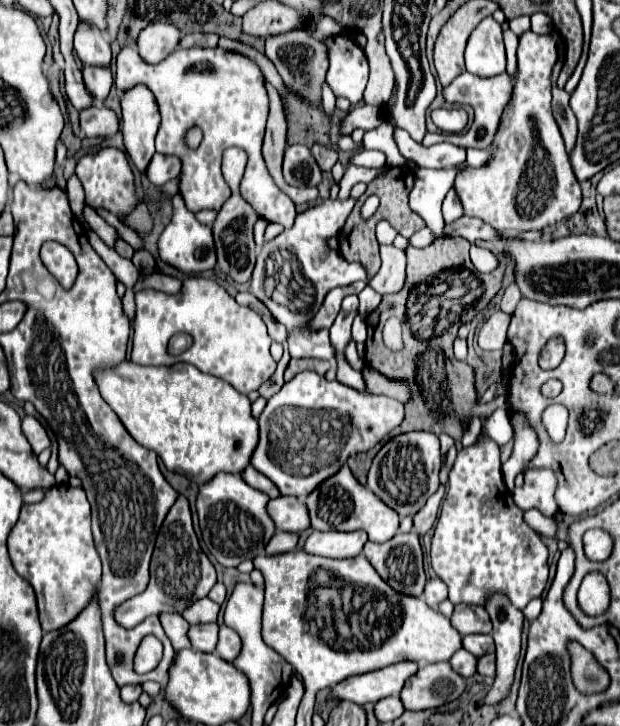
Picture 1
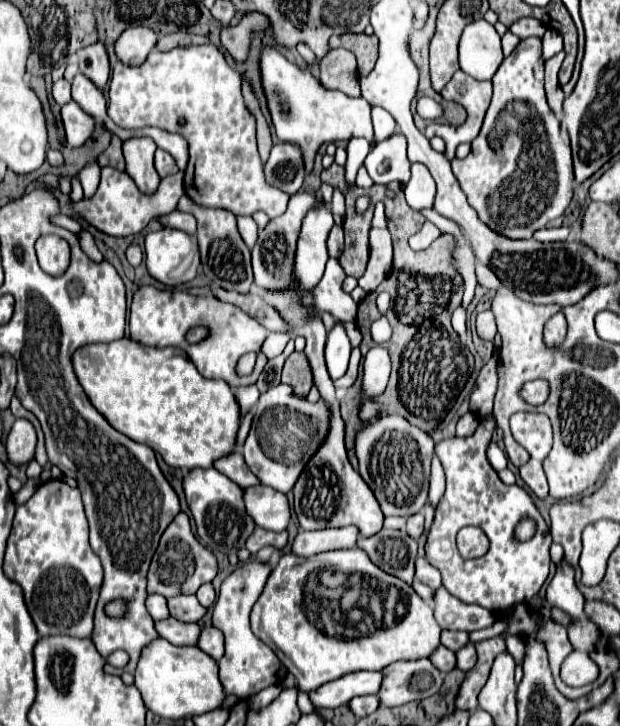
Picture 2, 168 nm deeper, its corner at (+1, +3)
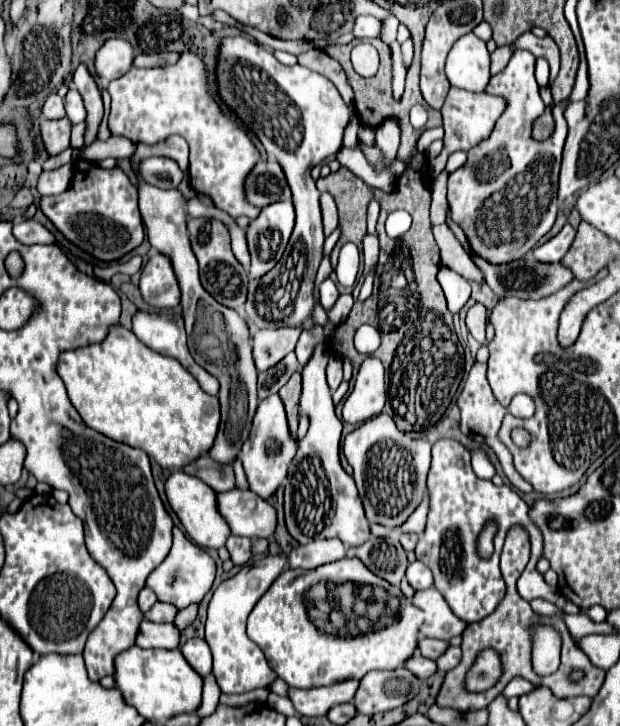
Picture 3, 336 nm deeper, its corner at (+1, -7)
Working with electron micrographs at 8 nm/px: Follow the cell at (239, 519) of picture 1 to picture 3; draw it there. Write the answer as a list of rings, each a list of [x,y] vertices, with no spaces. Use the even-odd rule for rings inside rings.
[[[174,471],[166,481],[166,495],[174,513],[180,517],[184,529],[200,547],[220,549],[226,545],[226,539],[232,535],[232,531],[230,531],[228,521],[218,511],[216,491],[212,487],[208,487],[204,481],[196,479],[194,475],[188,475],[184,471]]]

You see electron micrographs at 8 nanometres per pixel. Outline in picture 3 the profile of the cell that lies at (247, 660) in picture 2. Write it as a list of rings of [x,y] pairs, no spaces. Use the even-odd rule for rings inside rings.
[[[268,555],[258,559],[254,565],[242,567],[240,573],[222,581],[212,595],[208,605],[208,619],[206,619],[206,641],[212,649],[214,657],[214,677],[222,693],[246,693],[254,689],[266,689],[278,677],[270,665],[266,663],[264,653],[256,643],[252,643],[246,635],[246,619],[260,597],[268,591],[274,579],[282,573],[286,563],[284,555]]]

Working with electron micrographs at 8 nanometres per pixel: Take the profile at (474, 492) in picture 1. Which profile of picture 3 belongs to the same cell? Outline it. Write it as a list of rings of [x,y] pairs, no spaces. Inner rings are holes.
[[[440,439],[432,445],[432,467],[428,473],[428,491],[430,491],[430,513],[428,525],[416,545],[416,557],[434,573],[434,587],[444,595],[450,609],[466,623],[476,623],[488,617],[500,601],[506,597],[506,583],[500,573],[500,551],[504,537],[512,525],[522,525],[530,533],[532,553],[530,561],[520,575],[516,589],[522,599],[532,601],[542,597],[550,603],[556,603],[560,597],[556,587],[550,587],[542,573],[536,569],[536,563],[542,559],[544,541],[542,531],[530,519],[528,503],[508,485],[496,487],[492,481],[478,479],[470,465],[470,451],[454,439]],[[494,521],[498,531],[494,535],[494,555],[490,559],[480,559],[476,555],[476,537],[478,533]]]

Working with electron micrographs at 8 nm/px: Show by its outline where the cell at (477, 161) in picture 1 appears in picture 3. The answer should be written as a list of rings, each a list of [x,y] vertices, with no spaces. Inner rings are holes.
[[[456,151],[456,153],[452,153],[452,155],[448,157],[446,171],[448,171],[448,173],[452,173],[452,171],[460,169],[464,163],[466,163],[466,153],[464,153],[464,151]]]

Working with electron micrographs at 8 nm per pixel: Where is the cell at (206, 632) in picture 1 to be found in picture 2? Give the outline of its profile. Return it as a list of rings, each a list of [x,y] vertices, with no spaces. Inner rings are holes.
[[[172,617],[164,621],[154,621],[154,625],[156,633],[172,645],[196,645],[200,635],[200,627],[196,623],[182,623]]]

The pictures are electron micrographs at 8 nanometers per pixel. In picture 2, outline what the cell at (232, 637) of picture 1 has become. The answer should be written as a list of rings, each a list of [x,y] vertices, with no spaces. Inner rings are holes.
[[[204,627],[200,631],[200,641],[196,643],[196,647],[200,647],[204,653],[208,653],[214,661],[218,661],[224,655],[224,635],[220,633],[220,629],[214,627]]]

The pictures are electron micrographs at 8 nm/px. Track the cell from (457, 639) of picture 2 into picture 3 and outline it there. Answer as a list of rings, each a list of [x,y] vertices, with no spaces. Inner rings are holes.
[[[420,637],[420,653],[428,659],[438,659],[440,655],[444,655],[444,651],[448,649],[448,641],[440,641],[440,639],[426,639]]]

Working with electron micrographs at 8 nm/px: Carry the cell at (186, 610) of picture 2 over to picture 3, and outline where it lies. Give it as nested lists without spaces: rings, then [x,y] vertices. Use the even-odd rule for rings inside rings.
[[[156,603],[156,607],[152,607],[152,611],[146,617],[158,623],[174,623],[176,615],[178,615],[178,609],[172,607],[170,603]]]

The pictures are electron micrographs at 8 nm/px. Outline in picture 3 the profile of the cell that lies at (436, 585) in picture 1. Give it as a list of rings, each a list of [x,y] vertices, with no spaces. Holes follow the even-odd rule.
[[[414,561],[414,563],[410,563],[410,565],[408,565],[406,579],[408,579],[408,583],[410,583],[416,591],[434,587],[432,571],[428,571],[428,567],[424,567],[424,563],[420,563],[420,561]]]

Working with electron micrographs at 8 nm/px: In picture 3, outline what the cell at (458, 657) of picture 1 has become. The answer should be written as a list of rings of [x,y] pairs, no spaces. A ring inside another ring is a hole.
[[[420,653],[412,655],[412,659],[408,659],[406,667],[408,667],[418,679],[428,679],[428,677],[432,677],[432,675],[436,673],[436,669],[438,669],[438,667],[436,667],[436,661],[426,659],[426,657],[422,657]]]

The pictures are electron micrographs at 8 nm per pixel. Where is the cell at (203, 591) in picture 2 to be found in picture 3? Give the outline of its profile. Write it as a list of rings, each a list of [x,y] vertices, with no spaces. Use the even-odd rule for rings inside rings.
[[[192,603],[192,605],[188,605],[186,609],[182,609],[182,611],[178,613],[178,617],[176,617],[174,625],[182,631],[182,629],[186,629],[186,627],[196,619],[196,615],[198,615],[198,605],[196,605],[196,603]]]

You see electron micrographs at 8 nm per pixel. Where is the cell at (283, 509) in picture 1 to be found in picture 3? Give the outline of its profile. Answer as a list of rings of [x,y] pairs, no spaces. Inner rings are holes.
[[[232,489],[226,493],[218,493],[220,513],[228,519],[232,527],[232,535],[242,535],[250,539],[272,539],[276,531],[276,509],[252,495],[248,489]]]

